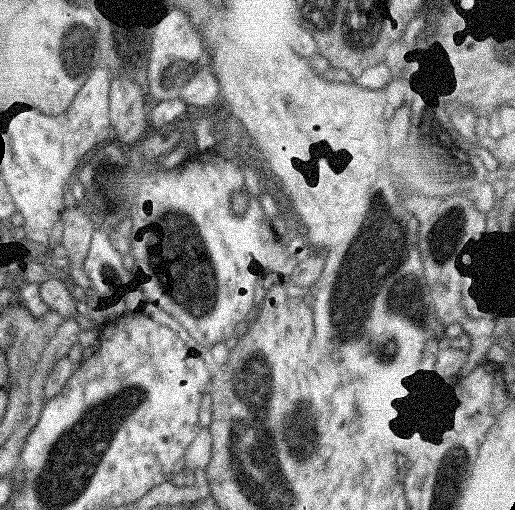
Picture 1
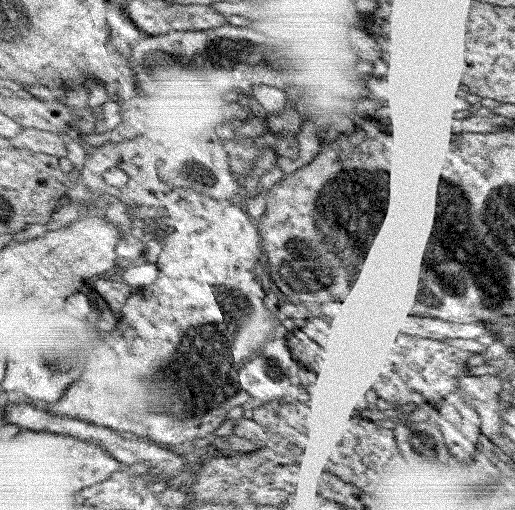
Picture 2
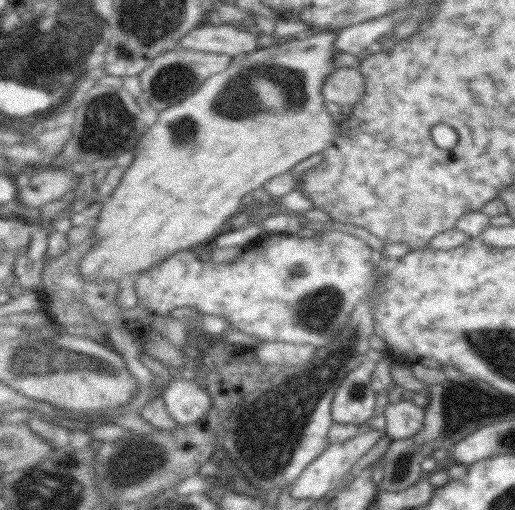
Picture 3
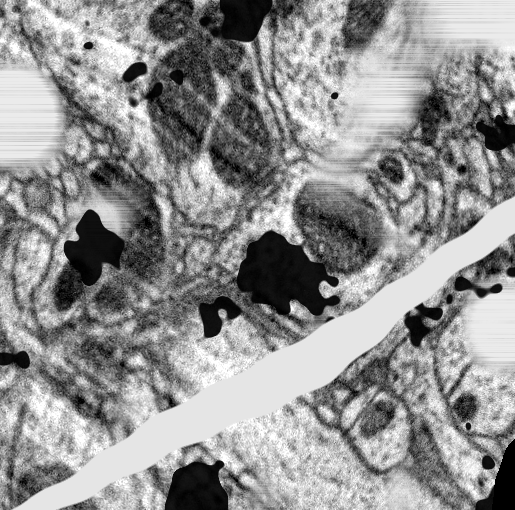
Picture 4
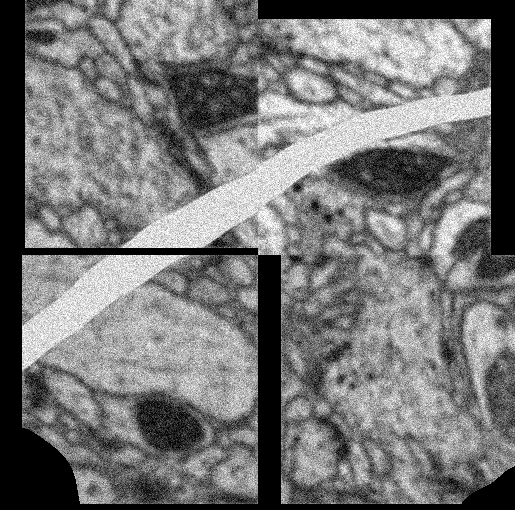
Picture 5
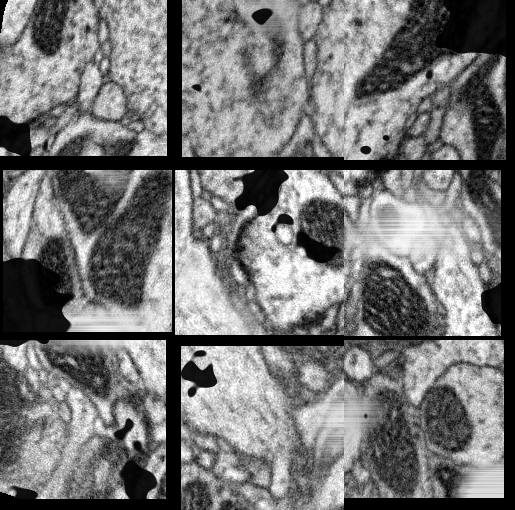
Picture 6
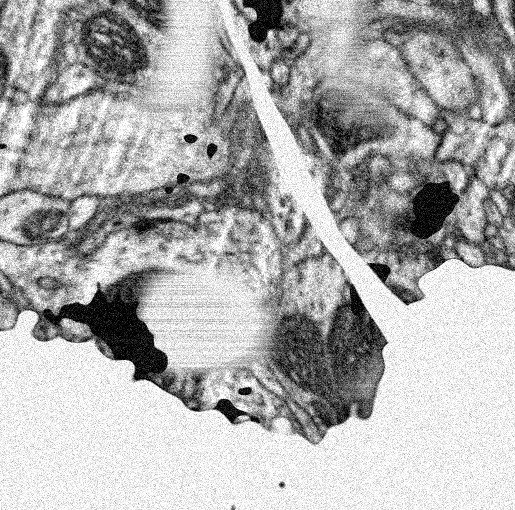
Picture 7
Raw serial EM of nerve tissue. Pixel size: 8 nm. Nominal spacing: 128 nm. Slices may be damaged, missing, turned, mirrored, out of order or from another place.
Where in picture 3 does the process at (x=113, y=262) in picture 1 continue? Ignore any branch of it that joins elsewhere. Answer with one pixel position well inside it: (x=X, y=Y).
(x=356, y=401)

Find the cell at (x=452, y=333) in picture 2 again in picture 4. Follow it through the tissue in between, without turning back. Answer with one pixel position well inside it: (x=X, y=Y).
(x=265, y=30)

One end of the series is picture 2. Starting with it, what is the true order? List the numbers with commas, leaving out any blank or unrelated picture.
2, 7, 4, 1, 6, 3, 5

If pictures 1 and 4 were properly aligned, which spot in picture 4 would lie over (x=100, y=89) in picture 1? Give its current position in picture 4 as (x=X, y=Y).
(x=444, y=383)

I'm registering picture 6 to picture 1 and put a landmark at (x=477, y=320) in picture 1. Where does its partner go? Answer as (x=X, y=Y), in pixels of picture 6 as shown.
(x=13, y=190)

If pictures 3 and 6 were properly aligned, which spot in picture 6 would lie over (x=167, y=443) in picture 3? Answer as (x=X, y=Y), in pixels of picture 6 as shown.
(x=380, y=390)

